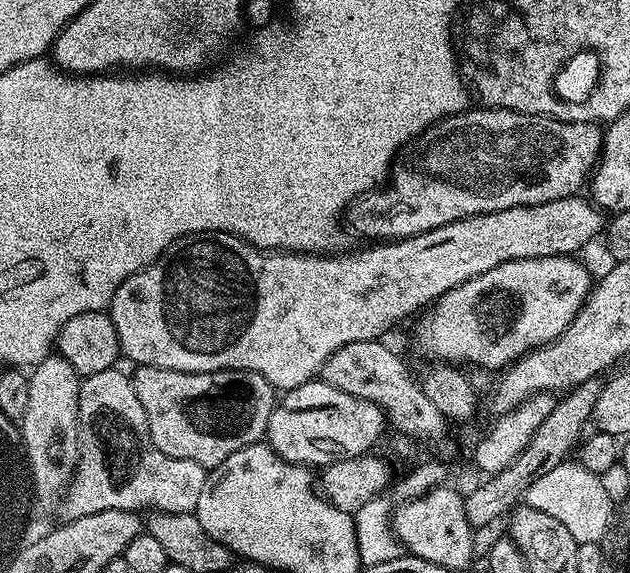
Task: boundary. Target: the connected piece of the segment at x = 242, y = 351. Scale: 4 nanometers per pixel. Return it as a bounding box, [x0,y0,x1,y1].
[108,194,604,393]

